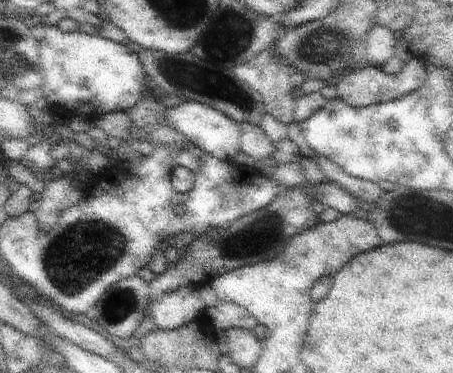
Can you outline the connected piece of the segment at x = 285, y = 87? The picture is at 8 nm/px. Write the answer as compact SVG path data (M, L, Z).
M273 43L271 47L267 47L263 53L259 53L244 65L236 65L234 73L238 79L247 83L263 97L263 103L265 103L265 107L267 107L267 111L272 117L275 117L283 125L289 126L293 122L295 105L297 105L297 99L295 99L293 91L300 89L308 78L303 73L299 73L299 69L289 65L285 59L281 59L275 53L275 49L277 49L277 45Z

